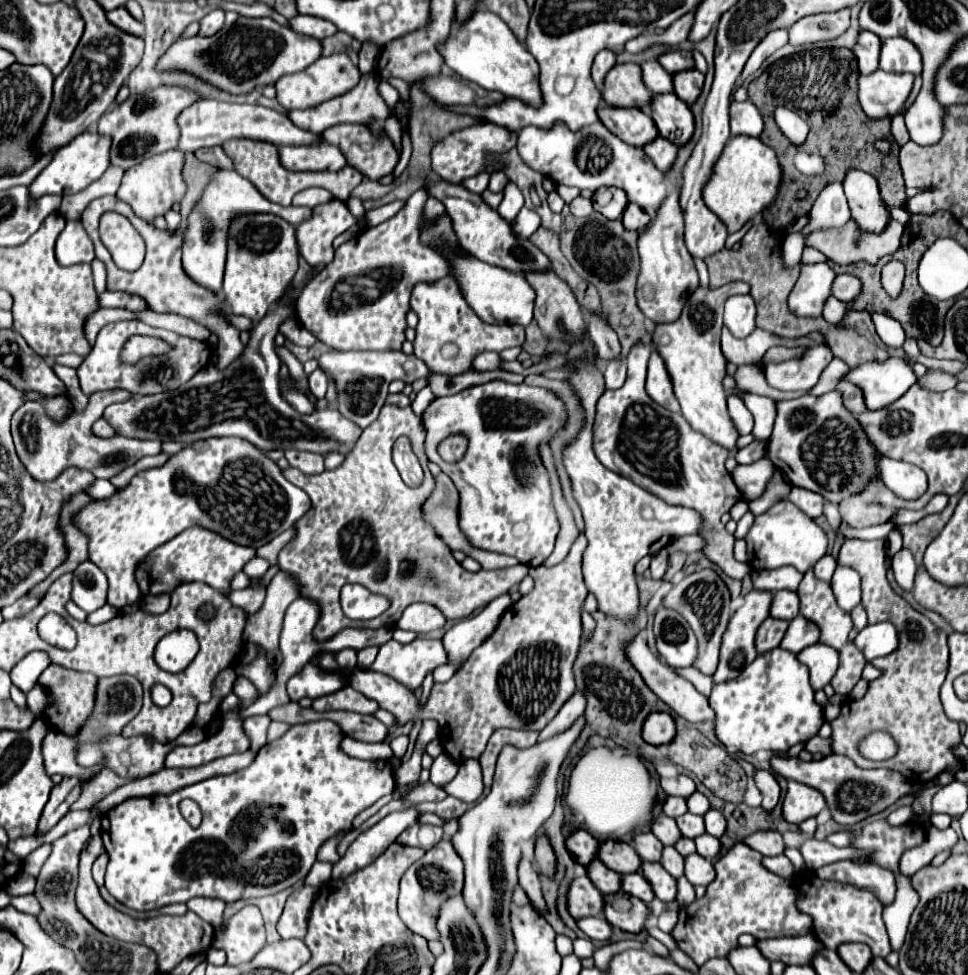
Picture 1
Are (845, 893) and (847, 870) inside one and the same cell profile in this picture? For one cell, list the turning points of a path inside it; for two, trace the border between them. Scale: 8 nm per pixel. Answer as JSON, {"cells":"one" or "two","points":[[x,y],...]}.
{"cells":"two","points":[[816,871],[819,878],[823,880],[836,880],[852,884],[857,888],[868,890],[878,895],[882,899],[884,906]]}

